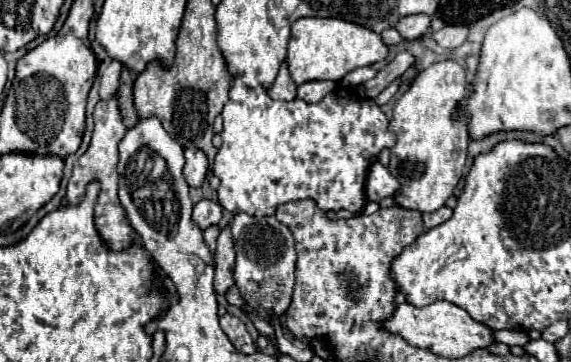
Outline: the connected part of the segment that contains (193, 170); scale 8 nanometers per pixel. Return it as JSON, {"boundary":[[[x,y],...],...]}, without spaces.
{"boundary":[[[187,147],[185,149],[183,175],[185,175],[185,181],[191,187],[201,187],[201,183],[205,181],[207,167],[209,167],[209,161],[207,161],[207,157],[205,157],[203,151],[199,151],[197,147]]]}

